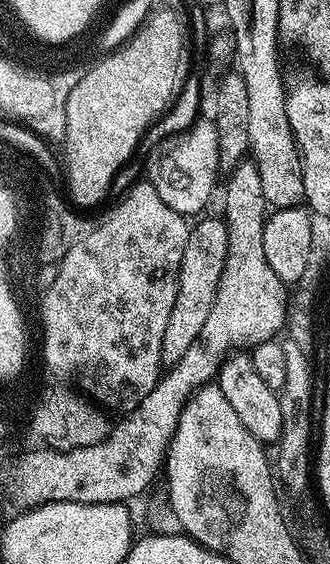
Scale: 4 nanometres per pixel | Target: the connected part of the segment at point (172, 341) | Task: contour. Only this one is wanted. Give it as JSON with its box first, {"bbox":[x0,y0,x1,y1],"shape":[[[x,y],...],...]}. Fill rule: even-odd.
{"bbox":[161,219,229,366],"shape":[[[222,219],[199,220],[191,224],[189,242],[185,242],[185,255],[181,258],[181,270],[177,282],[177,298],[173,298],[173,311],[169,313],[169,322],[165,325],[165,334],[161,338],[161,358],[164,365],[173,366],[199,340],[201,330],[205,330],[205,321],[209,319],[209,310],[213,310],[213,298],[217,298],[217,286],[221,282],[221,270],[225,270],[225,258],[229,254],[229,234]]]}

